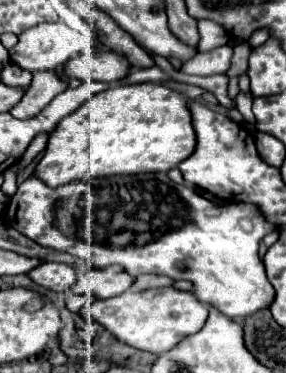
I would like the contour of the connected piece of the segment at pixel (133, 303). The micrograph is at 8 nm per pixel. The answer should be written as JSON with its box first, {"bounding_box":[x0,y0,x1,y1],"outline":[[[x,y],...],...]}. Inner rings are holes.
{"bounding_box":[82,286,208,354],"outline":[[[170,286],[170,288],[150,288],[142,292],[126,290],[124,294],[114,298],[94,300],[82,310],[82,314],[92,316],[98,324],[108,328],[118,340],[126,344],[138,350],[162,354],[166,350],[172,350],[182,338],[202,330],[208,318],[208,308],[202,302],[198,302],[194,292],[184,292]]]}

